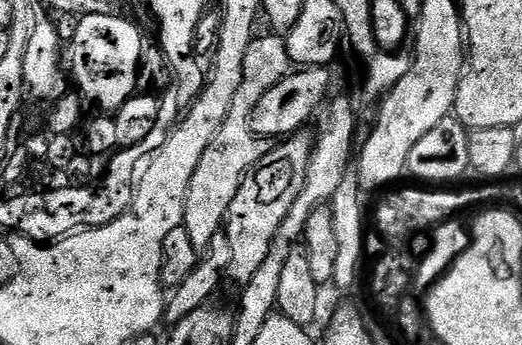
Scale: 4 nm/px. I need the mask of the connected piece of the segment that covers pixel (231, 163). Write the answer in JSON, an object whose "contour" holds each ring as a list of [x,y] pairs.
{"contour":[[[266,32],[263,38],[262,35],[255,36],[248,44],[248,52],[244,56],[244,80],[236,92],[236,100],[232,100],[232,108],[224,124],[208,144],[208,152],[200,156],[200,164],[196,164],[196,172],[192,172],[192,180],[188,184],[184,208],[184,225],[187,230],[218,232],[223,229],[226,213],[232,200],[236,200],[236,192],[240,192],[244,176],[250,171],[250,167],[272,149],[271,139],[259,138],[252,132],[252,108],[260,104],[268,88],[276,88],[276,84],[280,84],[280,80],[284,80],[291,73],[292,63],[288,56],[285,37]]]}

